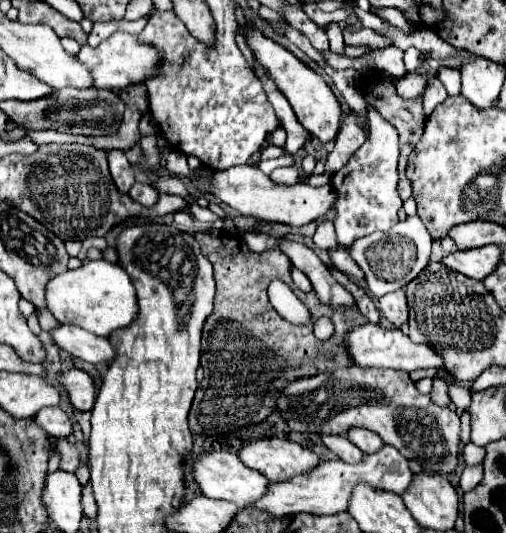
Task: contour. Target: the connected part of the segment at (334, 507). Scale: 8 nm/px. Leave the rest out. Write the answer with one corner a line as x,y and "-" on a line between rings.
384,446
380,452
366,456
358,464
346,464
342,460
334,462
320,462
310,474
296,476
288,482
272,482
268,492
254,504
254,508
266,510
276,516
286,516
286,514
298,514
298,512
310,512
310,514
338,514
348,510
348,502
352,496
352,490
356,484
364,482
366,486
372,486
374,490
388,490
398,496
402,496
414,474
408,466
408,460
394,448
394,446

